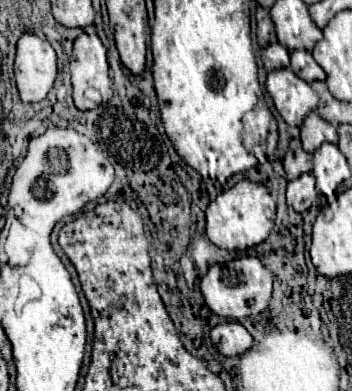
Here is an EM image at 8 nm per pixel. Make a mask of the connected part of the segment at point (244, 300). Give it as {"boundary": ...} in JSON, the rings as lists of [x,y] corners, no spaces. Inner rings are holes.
{"boundary":[[[244,255],[224,265],[212,265],[200,281],[200,289],[212,313],[226,319],[242,319],[258,315],[268,307],[272,297],[272,273],[260,263],[258,257]]]}

